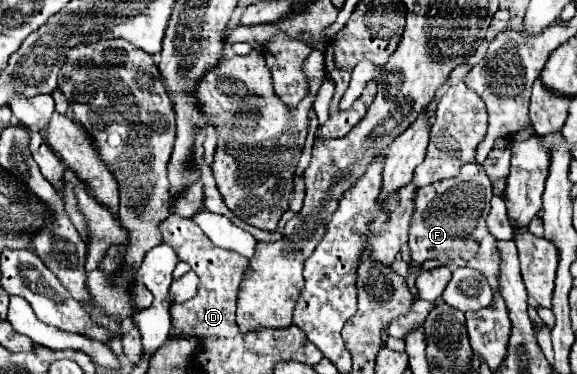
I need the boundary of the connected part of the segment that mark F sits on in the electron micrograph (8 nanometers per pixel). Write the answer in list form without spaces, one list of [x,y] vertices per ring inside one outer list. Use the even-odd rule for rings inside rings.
[[[468,162],[464,170],[452,180],[440,180],[426,188],[420,188],[416,194],[416,210],[412,216],[410,226],[410,252],[412,262],[408,264],[406,282],[410,288],[410,294],[414,300],[418,300],[416,294],[416,278],[422,272],[422,264],[430,258],[438,258],[446,264],[456,266],[470,266],[480,270],[494,292],[498,292],[500,284],[496,274],[500,274],[500,254],[496,254],[496,238],[486,228],[486,216],[490,210],[492,200],[492,182],[488,174],[482,170],[480,164]]]

